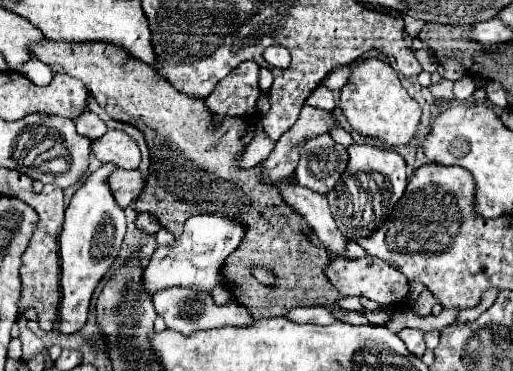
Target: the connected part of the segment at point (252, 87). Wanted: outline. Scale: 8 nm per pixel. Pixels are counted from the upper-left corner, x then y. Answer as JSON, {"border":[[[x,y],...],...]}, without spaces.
{"border":[[[242,62],[214,88],[214,92],[204,100],[212,114],[214,126],[218,126],[224,118],[260,118],[256,116],[256,102],[262,94],[258,86],[258,74],[260,66],[256,62]]]}

